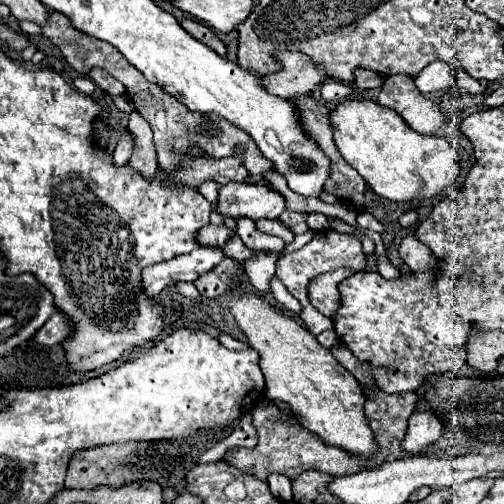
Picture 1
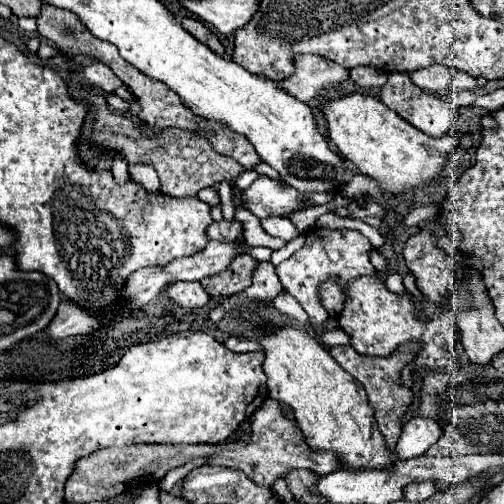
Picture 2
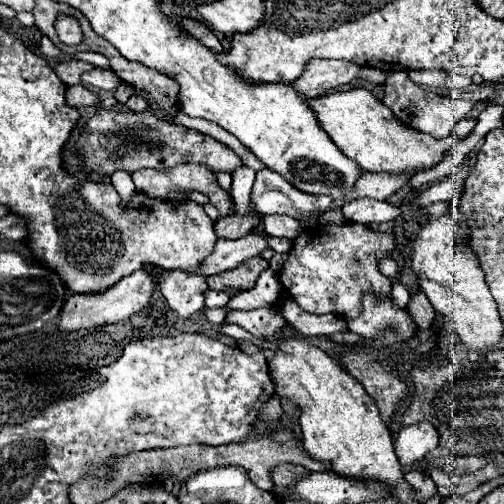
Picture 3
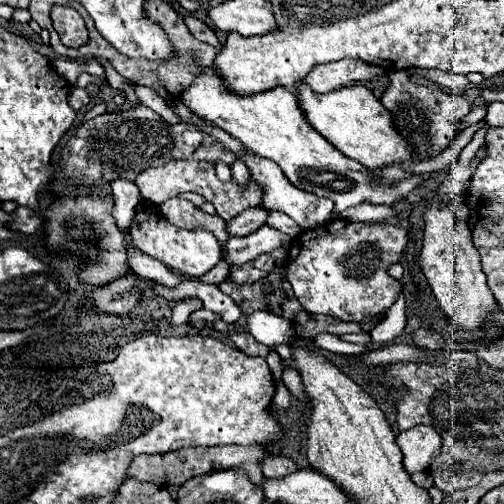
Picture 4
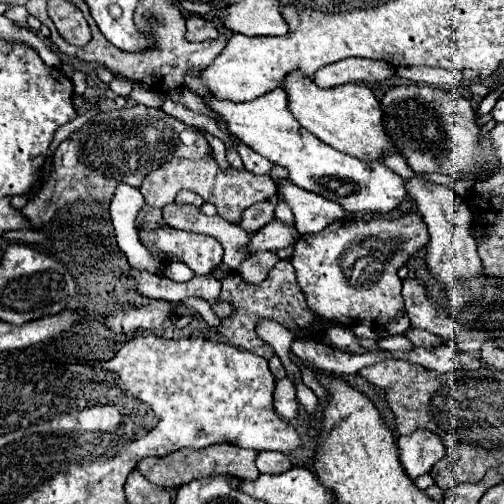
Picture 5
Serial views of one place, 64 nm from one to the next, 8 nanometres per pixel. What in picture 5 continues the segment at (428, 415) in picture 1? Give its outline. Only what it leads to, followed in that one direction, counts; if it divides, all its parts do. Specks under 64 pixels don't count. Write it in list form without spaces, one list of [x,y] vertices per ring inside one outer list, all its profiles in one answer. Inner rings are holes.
[[[414,430],[408,436],[400,436],[396,444],[400,448],[400,462],[412,480],[430,472],[430,468],[444,456],[440,436],[430,430]]]

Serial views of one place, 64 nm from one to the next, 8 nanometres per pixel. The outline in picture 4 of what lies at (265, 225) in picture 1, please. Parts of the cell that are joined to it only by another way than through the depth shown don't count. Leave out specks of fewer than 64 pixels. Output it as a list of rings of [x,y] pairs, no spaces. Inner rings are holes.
[[[270,212],[266,224],[282,234],[288,234],[290,238],[296,238],[300,234],[300,228],[296,226],[296,222],[290,216],[284,216],[284,212]]]

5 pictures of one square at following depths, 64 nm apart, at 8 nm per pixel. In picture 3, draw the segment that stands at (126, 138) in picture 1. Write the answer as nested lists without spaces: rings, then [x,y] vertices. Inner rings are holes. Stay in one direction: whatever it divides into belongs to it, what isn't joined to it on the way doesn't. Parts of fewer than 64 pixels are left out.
[[[116,170],[116,172],[110,176],[110,180],[112,180],[114,188],[118,190],[118,194],[120,194],[126,202],[128,202],[128,200],[130,200],[130,196],[136,192],[136,186],[132,184],[130,174],[128,174],[128,172],[124,172],[124,170]]]

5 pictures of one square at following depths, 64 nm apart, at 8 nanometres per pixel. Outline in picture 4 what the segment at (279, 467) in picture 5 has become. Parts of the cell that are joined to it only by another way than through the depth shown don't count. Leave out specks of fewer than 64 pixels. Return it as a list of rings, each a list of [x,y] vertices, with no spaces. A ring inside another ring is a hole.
[[[270,454],[262,462],[262,470],[264,470],[266,478],[284,478],[284,476],[296,472],[298,466],[290,458],[286,458],[286,456],[274,456],[274,454]]]

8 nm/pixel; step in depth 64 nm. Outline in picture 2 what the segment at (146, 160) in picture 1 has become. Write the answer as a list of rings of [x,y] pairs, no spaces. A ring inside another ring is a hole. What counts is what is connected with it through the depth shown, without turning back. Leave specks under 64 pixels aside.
[[[130,164],[128,172],[130,172],[130,178],[140,182],[146,190],[150,190],[150,192],[160,190],[160,182],[158,182],[158,174],[154,170],[154,166],[150,166],[150,164]]]

